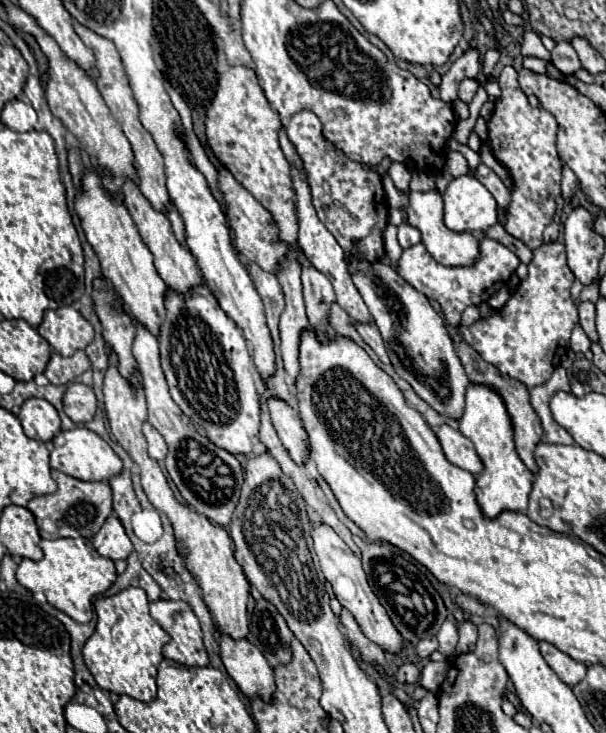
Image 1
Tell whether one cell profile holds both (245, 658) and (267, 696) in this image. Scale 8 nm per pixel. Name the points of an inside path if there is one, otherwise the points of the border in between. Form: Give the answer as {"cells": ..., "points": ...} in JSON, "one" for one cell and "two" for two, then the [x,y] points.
{"cells":"one","points":[[262,671]]}

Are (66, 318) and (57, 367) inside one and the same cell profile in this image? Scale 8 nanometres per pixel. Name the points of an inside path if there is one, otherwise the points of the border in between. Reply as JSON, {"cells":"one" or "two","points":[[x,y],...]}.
{"cells":"two","points":[[53,351],[60,353],[61,355],[63,355],[63,357],[70,357],[73,356],[77,351],[85,350]]}

